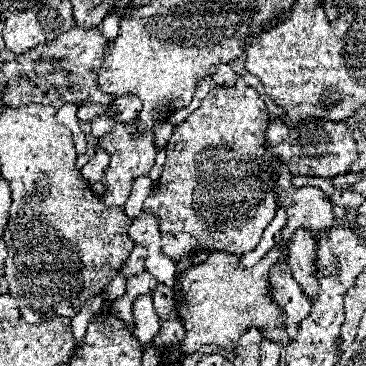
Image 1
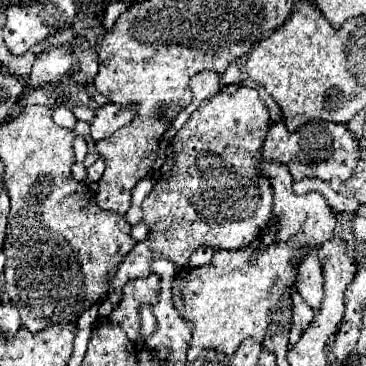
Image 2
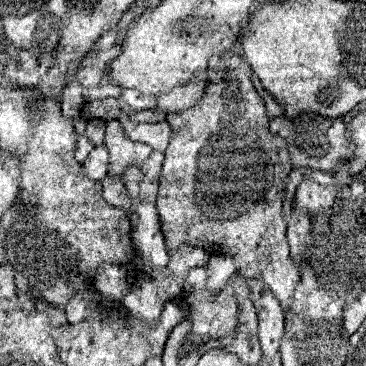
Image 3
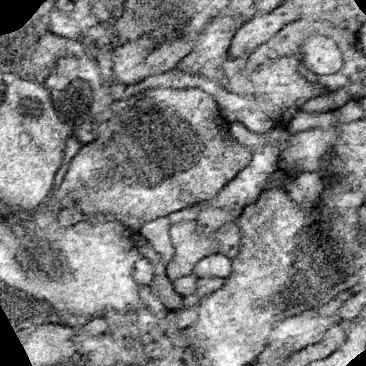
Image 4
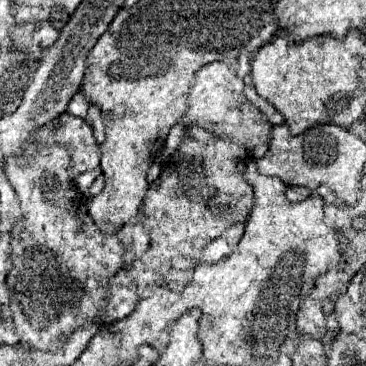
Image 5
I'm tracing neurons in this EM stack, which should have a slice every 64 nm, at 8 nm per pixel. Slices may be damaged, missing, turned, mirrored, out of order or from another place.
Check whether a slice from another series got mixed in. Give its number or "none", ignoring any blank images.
none

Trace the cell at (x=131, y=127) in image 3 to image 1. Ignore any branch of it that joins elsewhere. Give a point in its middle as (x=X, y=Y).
(x=162, y=132)

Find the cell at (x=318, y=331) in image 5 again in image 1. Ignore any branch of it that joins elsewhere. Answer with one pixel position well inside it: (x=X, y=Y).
(x=301, y=251)

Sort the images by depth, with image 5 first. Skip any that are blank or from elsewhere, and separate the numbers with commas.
5, 2, 1, 4, 3

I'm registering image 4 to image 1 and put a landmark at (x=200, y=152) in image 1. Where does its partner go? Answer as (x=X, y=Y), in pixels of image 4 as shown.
(x=148, y=186)

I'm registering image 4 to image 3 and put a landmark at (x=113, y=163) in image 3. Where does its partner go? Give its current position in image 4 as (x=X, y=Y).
(x=204, y=253)

